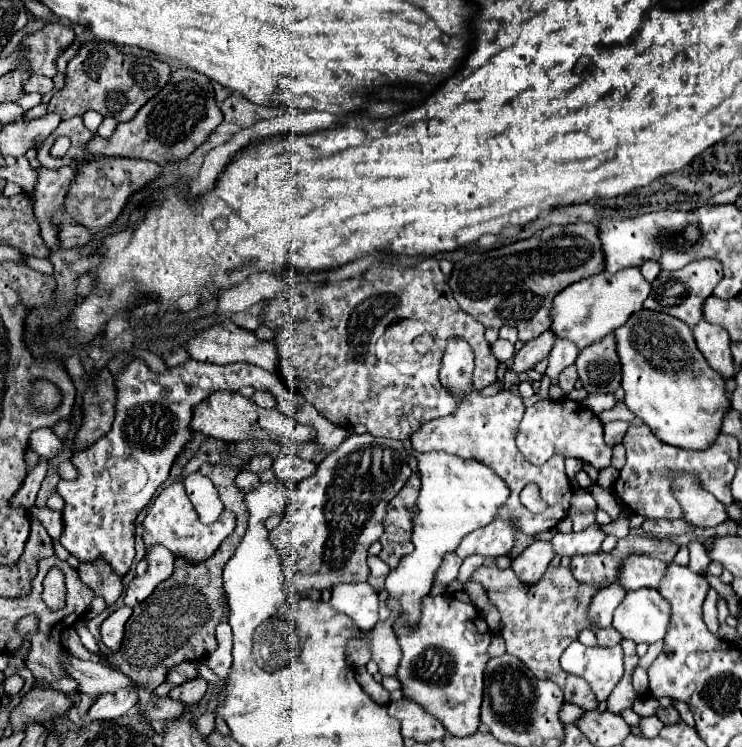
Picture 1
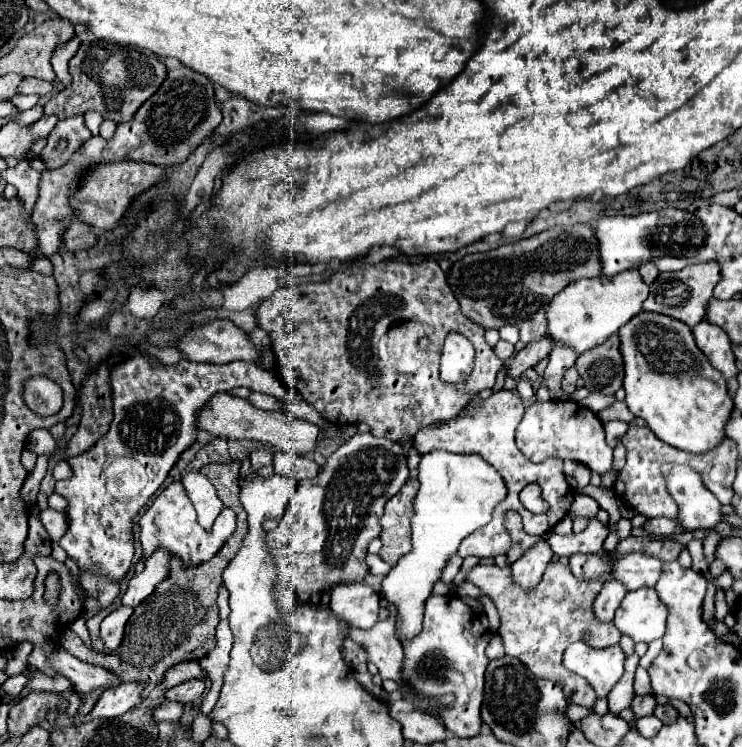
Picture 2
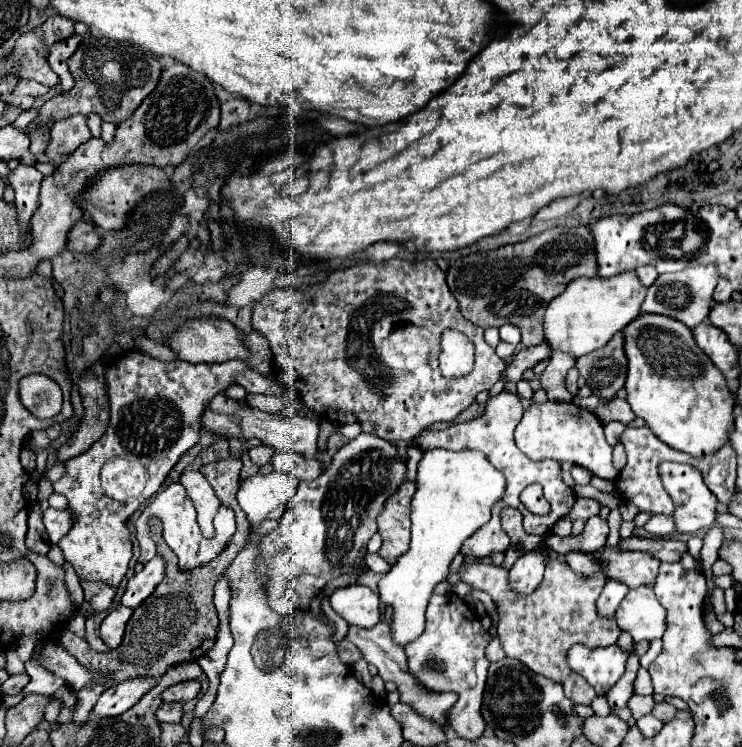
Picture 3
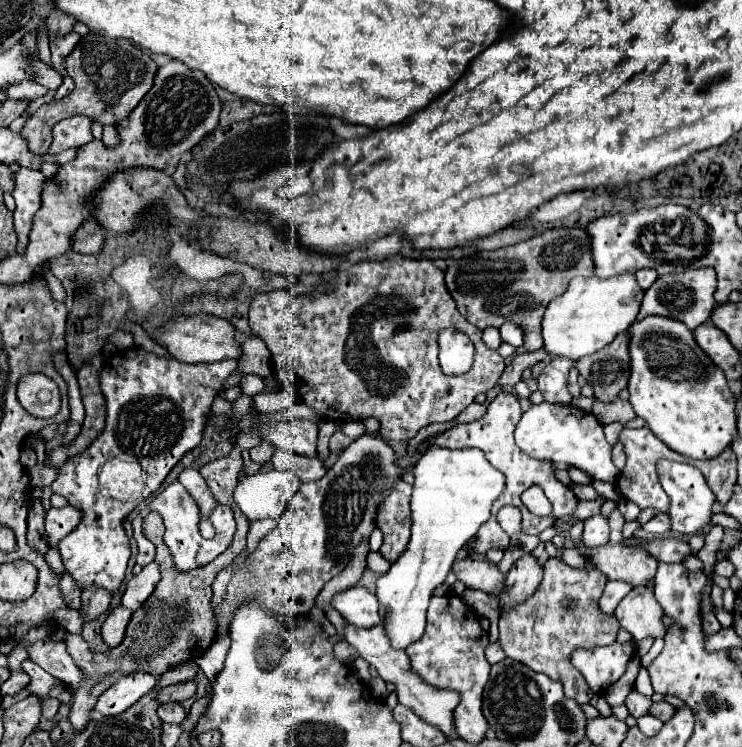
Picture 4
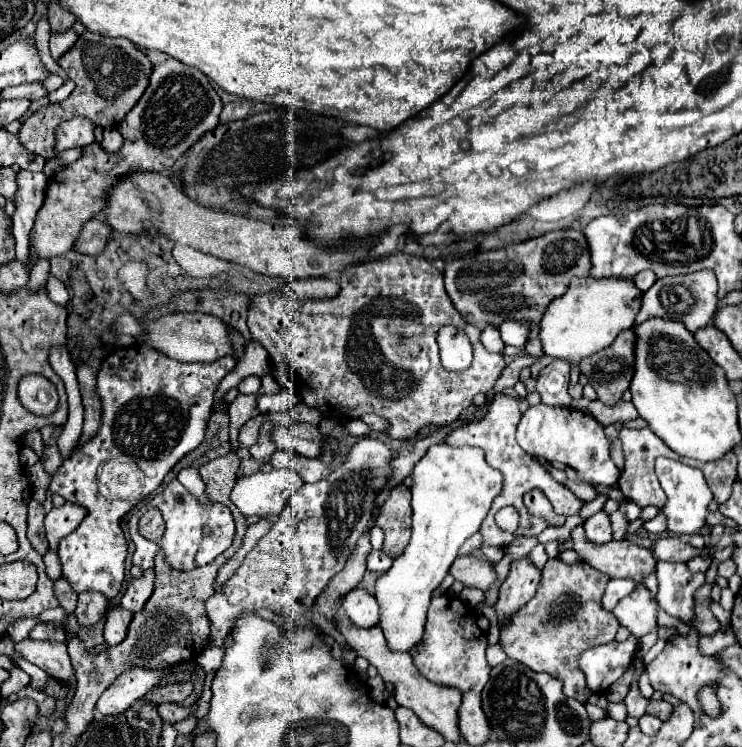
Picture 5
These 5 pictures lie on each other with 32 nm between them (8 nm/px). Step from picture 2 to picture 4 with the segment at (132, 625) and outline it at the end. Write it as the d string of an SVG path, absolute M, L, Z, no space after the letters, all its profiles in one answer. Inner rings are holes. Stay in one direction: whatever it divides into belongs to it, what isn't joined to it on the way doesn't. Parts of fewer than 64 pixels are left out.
M236 446L226 458L214 460L214 462L200 468L200 474L206 478L214 498L220 504L228 504L234 510L234 518L236 518L234 540L216 560L212 560L210 564L200 566L196 570L180 572L174 566L172 554L164 546L163 534L165 528L162 518L156 512L150 512L144 520L144 532L158 548L156 560L160 560L162 580L156 584L156 590L142 604L142 608L132 614L122 644L116 646L114 650L108 650L106 654L100 654L100 652L90 652L90 648L88 648L88 644L82 636L76 636L76 634L70 634L70 632L64 634L64 644L70 652L70 656L76 660L76 664L80 664L80 668L84 668L84 672L88 672L88 680L84 680L84 684L76 690L74 704L70 708L70 718L68 720L76 730L84 728L84 724L90 720L90 712L92 712L98 696L104 692L104 688L110 688L122 676L128 676L128 674L134 674L134 672L150 672L154 676L162 676L164 672L168 672L168 668L172 668L176 664L196 660L198 656L202 656L214 644L216 616L214 616L214 610L212 610L212 582L216 580L216 574L220 570L224 570L226 566L230 566L234 562L234 558L244 550L246 534L248 534L248 528L250 528L248 518L244 516L244 512L240 512L238 504L232 498L234 488L238 486L240 470L242 470L240 446Z

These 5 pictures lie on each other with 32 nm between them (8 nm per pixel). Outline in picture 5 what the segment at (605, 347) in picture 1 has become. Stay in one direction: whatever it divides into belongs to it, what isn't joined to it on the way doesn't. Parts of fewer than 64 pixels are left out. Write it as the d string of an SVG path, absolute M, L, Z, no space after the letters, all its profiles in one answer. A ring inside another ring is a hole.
M624 330L608 348L578 364L602 404L616 404L622 392L628 390L632 380L632 340L634 332Z

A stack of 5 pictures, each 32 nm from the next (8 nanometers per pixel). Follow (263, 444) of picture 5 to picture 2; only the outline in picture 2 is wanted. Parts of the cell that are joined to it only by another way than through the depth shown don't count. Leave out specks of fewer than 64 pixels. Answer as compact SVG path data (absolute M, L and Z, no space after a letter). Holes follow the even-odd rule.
M254 450L250 454L250 462L252 462L252 468L254 470L260 470L264 466L270 466L272 464L272 452L268 452L268 450Z

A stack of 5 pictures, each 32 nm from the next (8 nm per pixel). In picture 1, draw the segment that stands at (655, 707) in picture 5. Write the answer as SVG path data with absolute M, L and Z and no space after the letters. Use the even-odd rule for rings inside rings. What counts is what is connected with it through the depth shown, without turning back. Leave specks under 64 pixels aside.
M674 706L670 708L658 708L658 714L656 714L664 724L678 724L680 722L680 714Z

